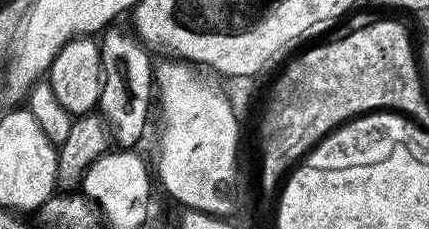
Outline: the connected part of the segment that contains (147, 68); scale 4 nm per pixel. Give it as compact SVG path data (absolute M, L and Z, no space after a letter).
M110 26L101 33L102 49L102 93L98 99L97 111L110 130L113 143L119 149L130 150L134 143L146 132L146 123L150 120L150 99L156 96L154 64L151 53L145 44L134 35L119 26Z

